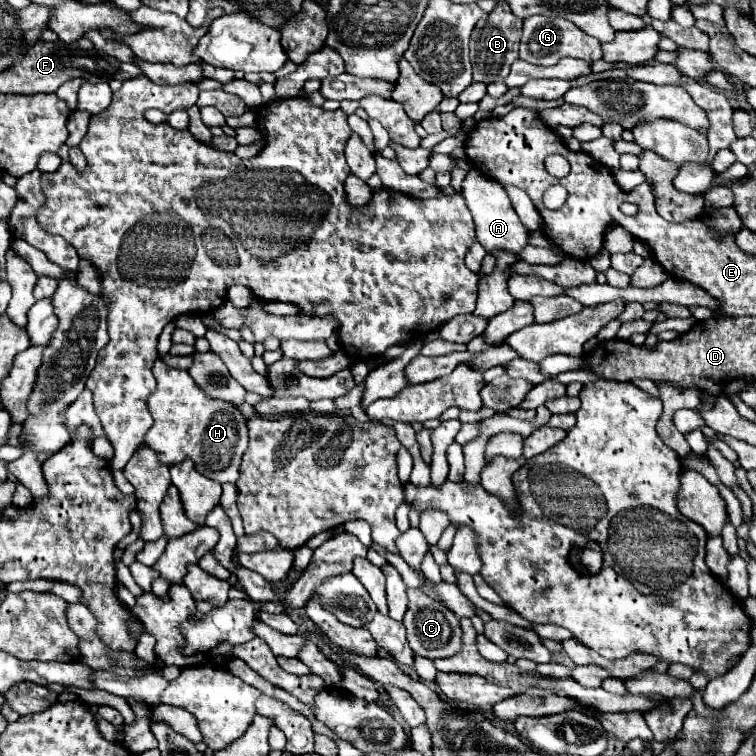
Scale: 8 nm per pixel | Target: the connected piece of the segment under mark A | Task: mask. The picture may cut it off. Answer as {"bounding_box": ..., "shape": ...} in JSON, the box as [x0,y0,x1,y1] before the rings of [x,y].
{"bounding_box":[463,167,529,257],"shape":[[[471,167],[465,181],[463,181],[463,197],[467,201],[467,207],[469,207],[471,215],[473,215],[477,241],[487,251],[511,251],[513,255],[519,257],[519,253],[527,245],[527,233],[529,231],[519,221],[519,217],[517,217],[505,189],[499,183],[495,183],[491,177],[483,175],[477,167]]]}

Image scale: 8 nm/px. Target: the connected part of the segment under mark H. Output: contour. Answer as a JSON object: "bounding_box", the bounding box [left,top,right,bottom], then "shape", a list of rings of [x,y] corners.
{"bounding_box":[145,359,249,483],"shape":[[[161,359],[155,361],[153,365],[153,375],[157,379],[157,391],[147,399],[149,411],[153,415],[153,427],[145,435],[145,443],[159,453],[163,463],[173,465],[183,459],[193,459],[195,467],[199,473],[203,473],[209,479],[215,479],[219,483],[235,483],[239,477],[239,465],[241,457],[249,447],[249,431],[247,431],[247,419],[239,411],[237,405],[221,401],[221,399],[211,399],[207,397],[201,387],[195,387],[195,381],[187,371],[181,369],[169,369]]]}

